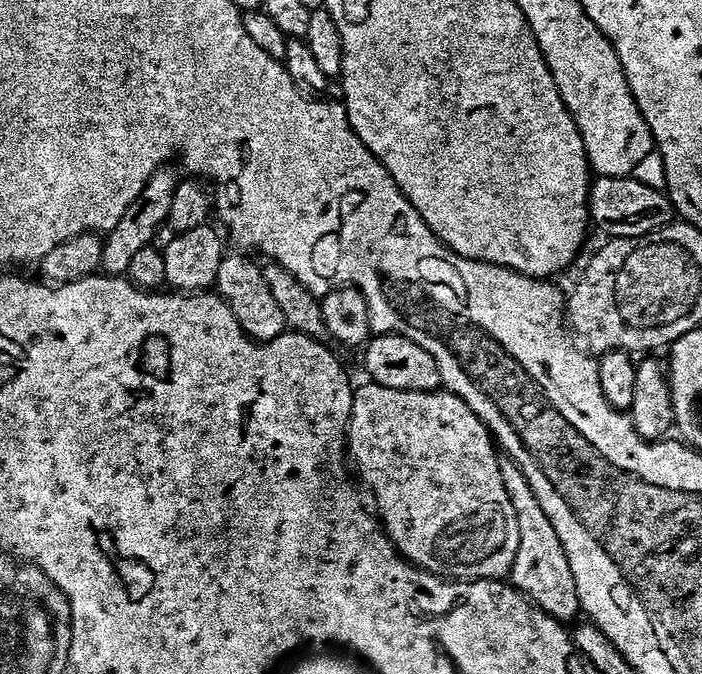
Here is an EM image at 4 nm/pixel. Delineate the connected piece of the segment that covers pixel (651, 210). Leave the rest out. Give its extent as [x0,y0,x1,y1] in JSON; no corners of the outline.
[588,175,674,238]

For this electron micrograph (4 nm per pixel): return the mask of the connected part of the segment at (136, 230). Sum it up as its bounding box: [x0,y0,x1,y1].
[99,166,178,276]

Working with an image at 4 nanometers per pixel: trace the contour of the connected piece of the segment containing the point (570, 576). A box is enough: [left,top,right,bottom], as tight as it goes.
[498,454,581,622]

